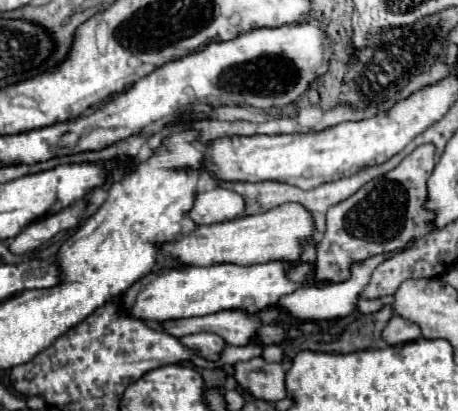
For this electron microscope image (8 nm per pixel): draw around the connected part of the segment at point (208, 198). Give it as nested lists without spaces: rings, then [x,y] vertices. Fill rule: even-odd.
[[[213,188],[207,192],[197,192],[193,208],[187,218],[191,218],[197,226],[211,226],[225,220],[233,220],[243,214],[243,198],[227,188]]]

